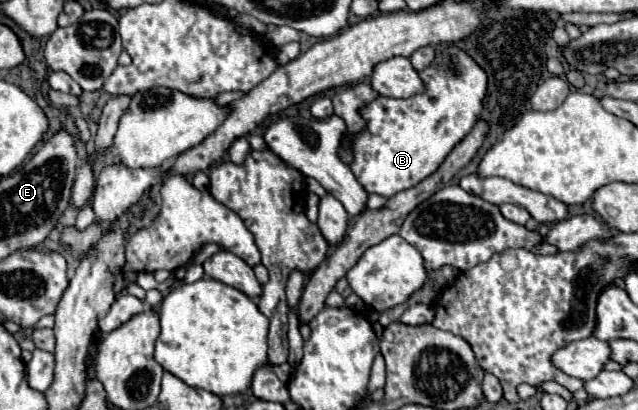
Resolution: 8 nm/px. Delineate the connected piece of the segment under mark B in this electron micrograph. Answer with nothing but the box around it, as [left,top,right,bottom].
[341,45,487,199]

